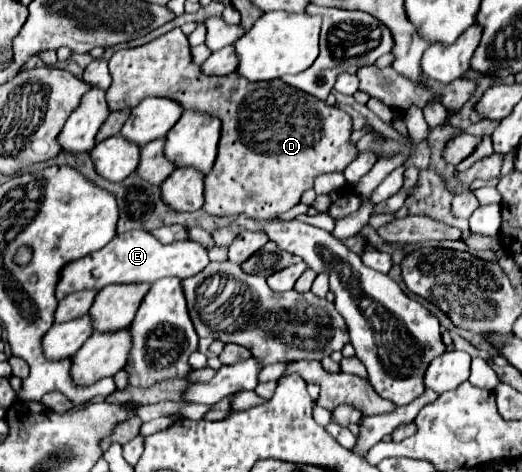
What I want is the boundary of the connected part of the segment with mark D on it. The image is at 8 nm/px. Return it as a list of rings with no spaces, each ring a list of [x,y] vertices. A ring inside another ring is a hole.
[[[173,28],[171,32],[159,36],[157,40],[119,50],[109,60],[109,70],[113,76],[113,84],[107,90],[109,110],[135,108],[143,98],[161,96],[175,100],[185,110],[207,112],[221,120],[221,140],[219,140],[219,156],[213,166],[209,178],[205,178],[205,204],[203,210],[213,216],[233,216],[247,214],[253,220],[277,220],[283,212],[291,210],[301,202],[305,190],[313,188],[313,180],[325,172],[343,172],[345,166],[357,156],[357,148],[349,142],[351,136],[351,116],[341,108],[331,108],[325,102],[291,88],[283,80],[271,82],[249,82],[241,80],[241,76],[205,76],[197,64],[191,60],[187,36],[181,28]]]

